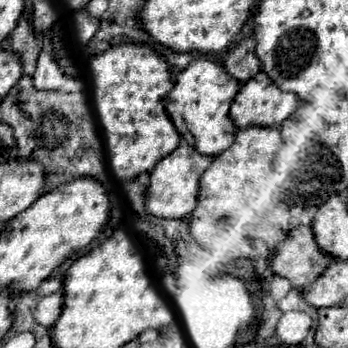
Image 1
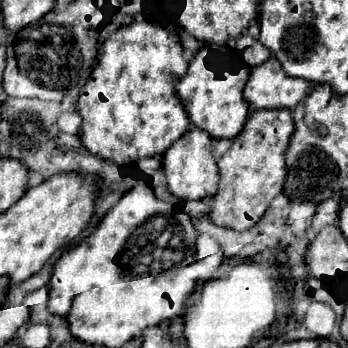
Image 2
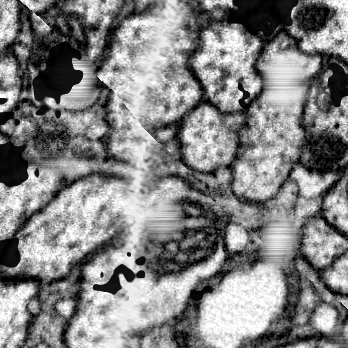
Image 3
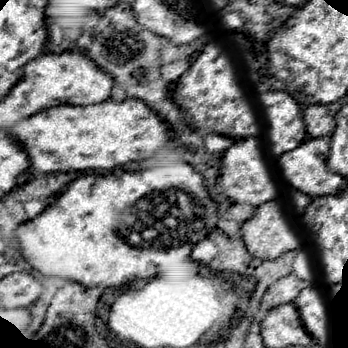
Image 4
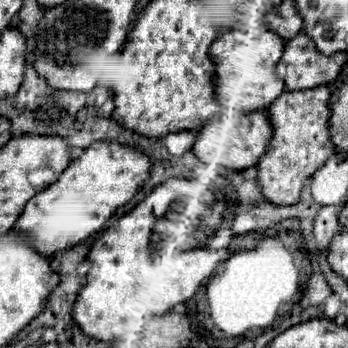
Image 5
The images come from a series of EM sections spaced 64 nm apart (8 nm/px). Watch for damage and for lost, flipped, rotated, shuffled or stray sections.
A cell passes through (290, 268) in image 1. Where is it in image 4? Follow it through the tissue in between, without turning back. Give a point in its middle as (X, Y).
(281, 328)

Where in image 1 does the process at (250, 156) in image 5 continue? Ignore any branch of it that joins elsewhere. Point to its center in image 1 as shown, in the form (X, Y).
(174, 187)

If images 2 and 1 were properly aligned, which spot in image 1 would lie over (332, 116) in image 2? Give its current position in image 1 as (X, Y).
(334, 110)

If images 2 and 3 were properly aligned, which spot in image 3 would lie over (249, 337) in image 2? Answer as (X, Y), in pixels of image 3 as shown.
(246, 342)

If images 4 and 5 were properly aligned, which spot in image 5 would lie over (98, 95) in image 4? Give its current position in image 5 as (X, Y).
(54, 169)

